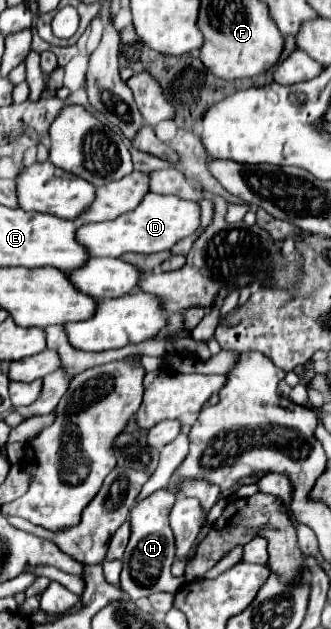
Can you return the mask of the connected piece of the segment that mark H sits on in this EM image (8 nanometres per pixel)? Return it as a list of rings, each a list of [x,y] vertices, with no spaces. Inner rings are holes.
[[[160,489],[148,495],[146,499],[138,501],[130,511],[130,541],[126,545],[124,557],[122,557],[122,575],[120,585],[130,595],[132,601],[140,597],[150,597],[152,593],[166,591],[166,593],[178,593],[182,587],[182,579],[174,577],[170,567],[174,561],[174,535],[170,529],[170,509],[176,501],[176,495],[172,491]]]

